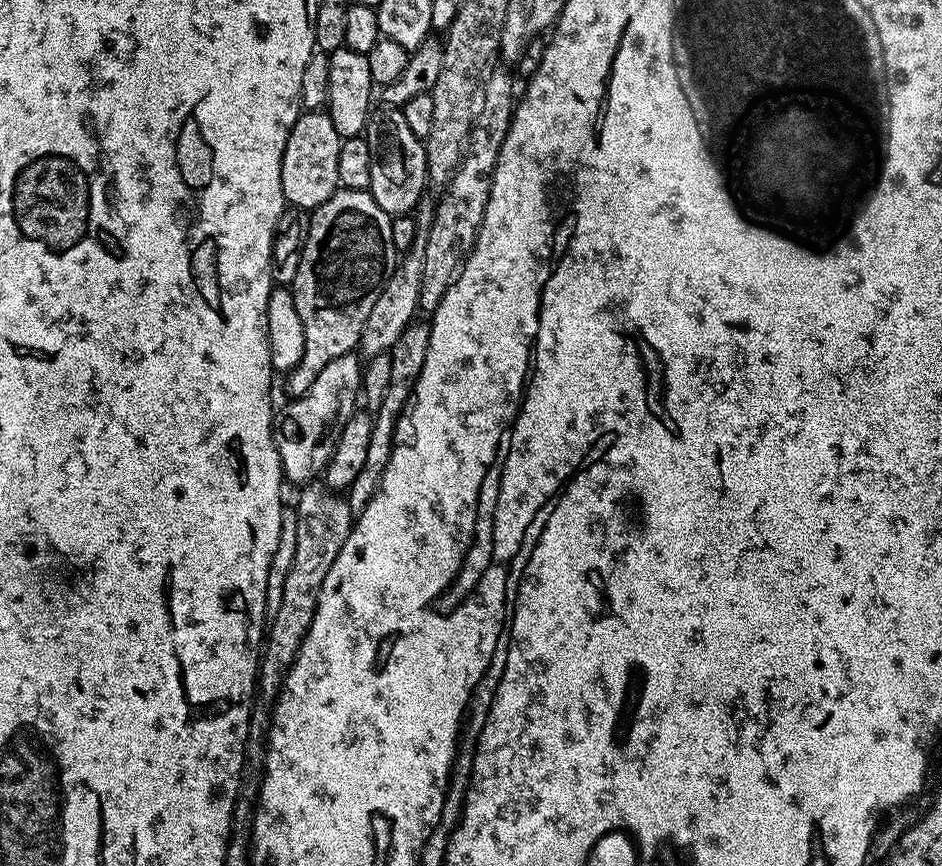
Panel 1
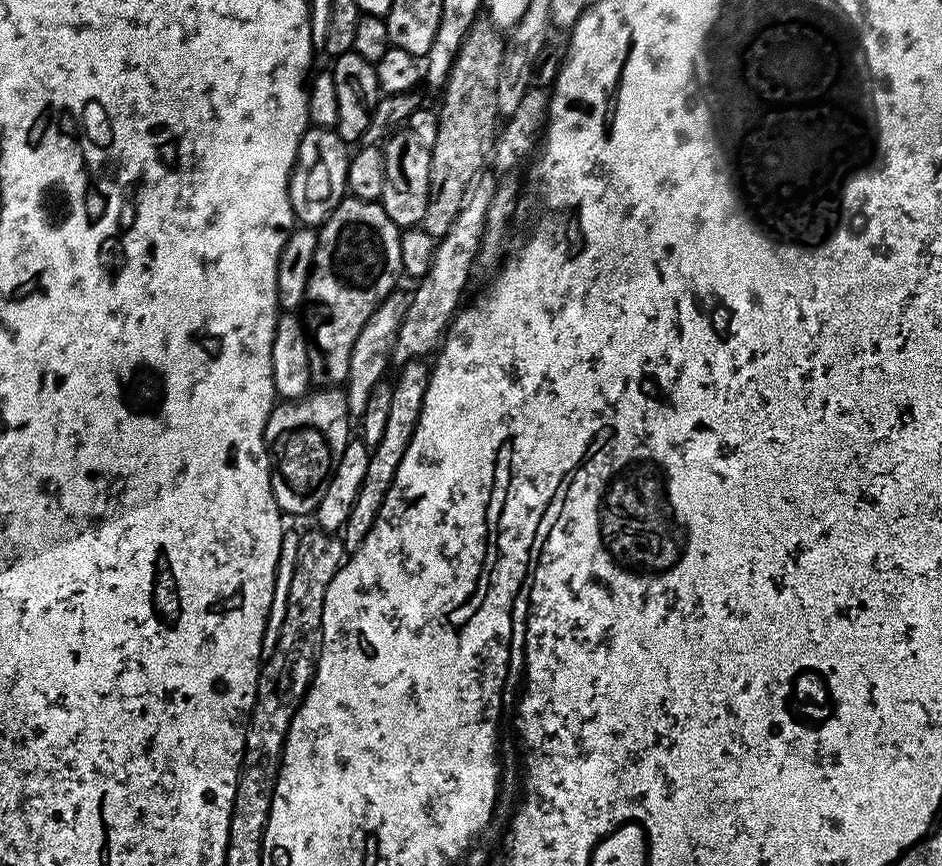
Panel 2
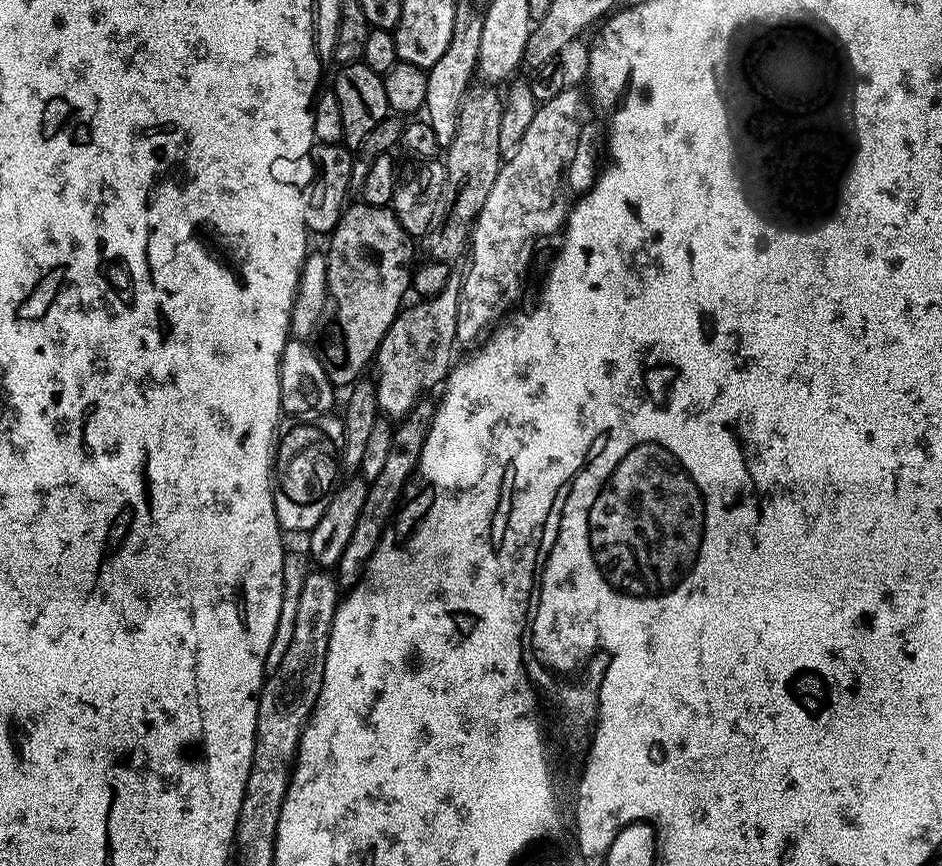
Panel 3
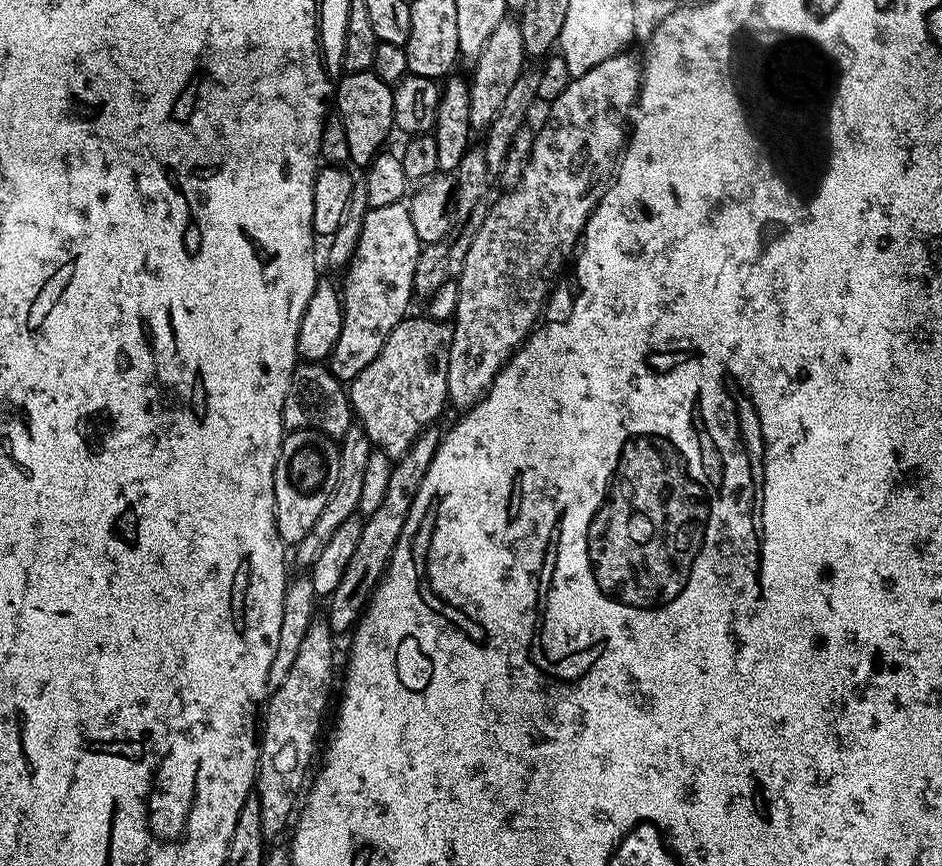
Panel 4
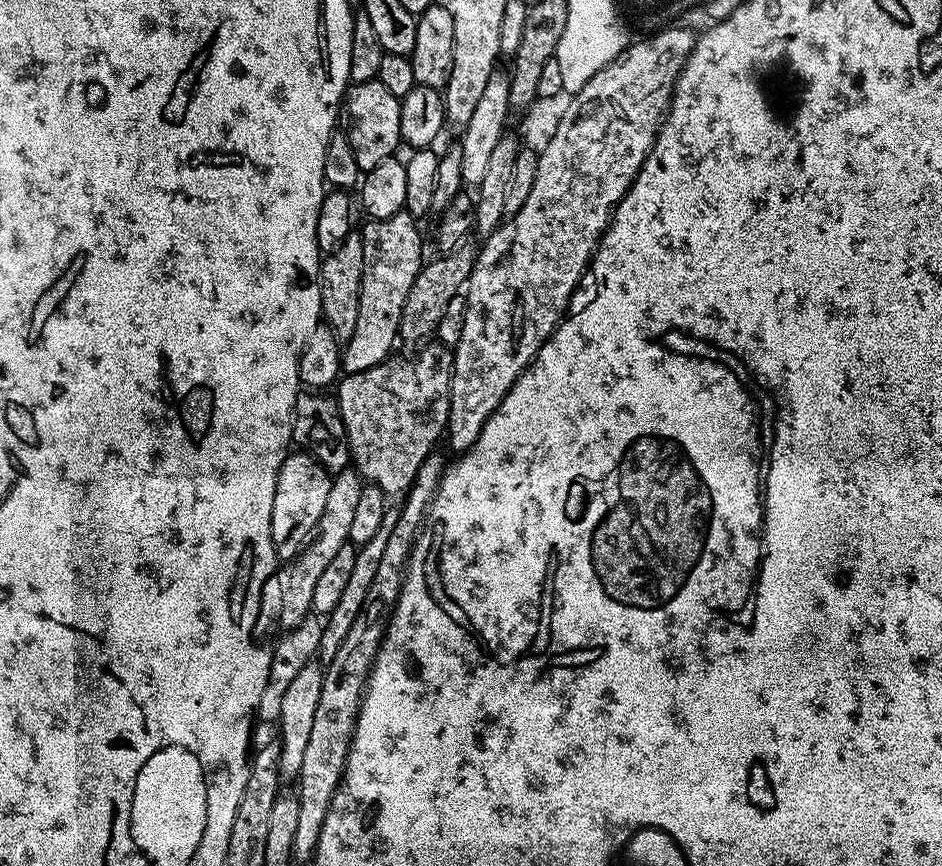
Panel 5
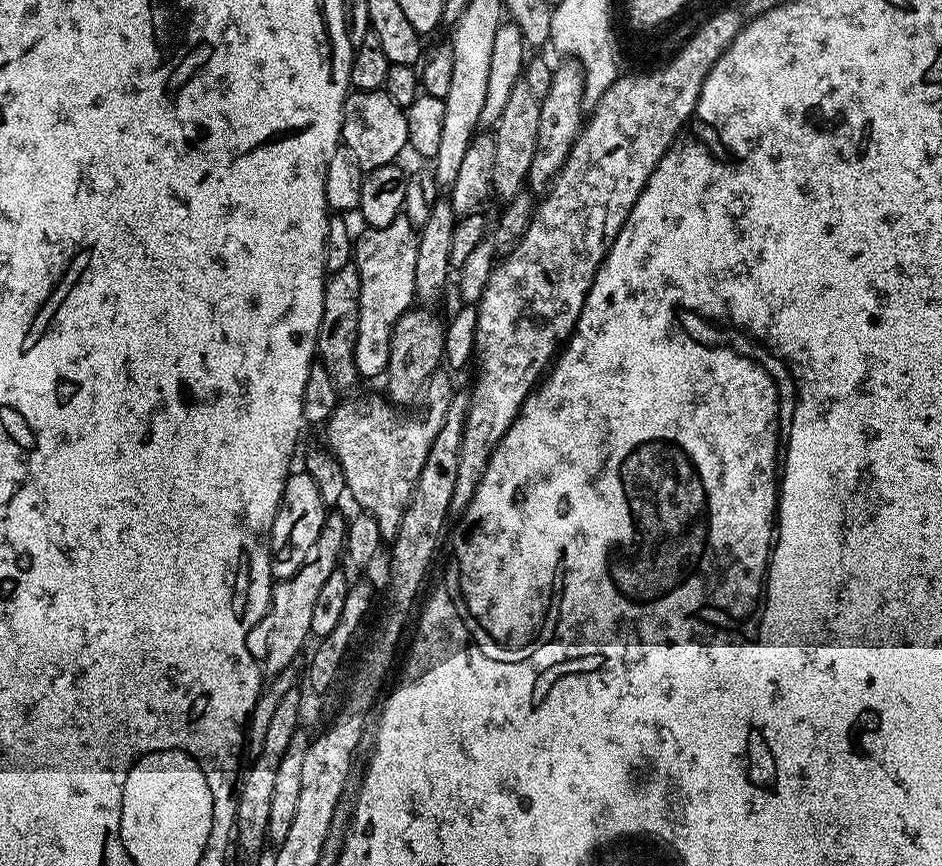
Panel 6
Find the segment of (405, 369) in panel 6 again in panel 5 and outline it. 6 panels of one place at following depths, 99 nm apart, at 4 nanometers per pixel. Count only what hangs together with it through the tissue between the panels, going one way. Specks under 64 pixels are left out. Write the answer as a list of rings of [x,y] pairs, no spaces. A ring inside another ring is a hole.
[[[465,242],[456,251],[437,255],[437,260],[432,260],[429,264],[427,261],[421,267],[414,286],[410,286],[410,294],[406,294],[406,302],[402,306],[398,333],[401,341],[405,340],[406,343],[412,344],[411,346],[416,346],[427,341],[435,333],[442,313],[445,312],[446,306],[450,306],[450,298],[461,295],[462,289],[467,285],[472,264],[476,261],[476,252],[470,245],[471,243]]]

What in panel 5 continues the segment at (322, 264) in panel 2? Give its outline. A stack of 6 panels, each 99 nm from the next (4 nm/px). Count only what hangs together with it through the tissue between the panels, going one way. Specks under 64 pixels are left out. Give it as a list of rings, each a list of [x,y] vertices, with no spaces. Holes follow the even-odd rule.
[[[405,210],[390,218],[369,219],[367,223],[362,228],[364,273],[358,326],[354,326],[354,334],[342,348],[342,368],[345,373],[370,370],[370,366],[378,366],[393,355],[392,343],[398,340],[402,306],[422,267],[417,217]]]

